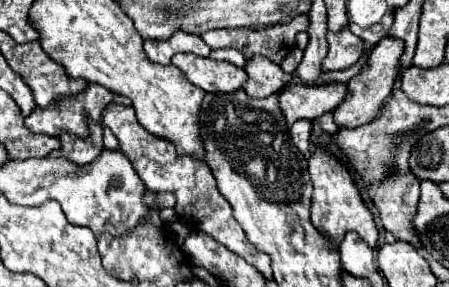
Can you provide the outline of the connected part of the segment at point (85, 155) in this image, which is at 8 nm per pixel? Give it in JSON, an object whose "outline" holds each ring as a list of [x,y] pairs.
{"outline":[[[94,120],[88,122],[88,136],[80,138],[70,132],[60,136],[60,150],[54,150],[52,156],[64,156],[76,164],[90,164],[104,148],[102,144],[102,126]]]}

